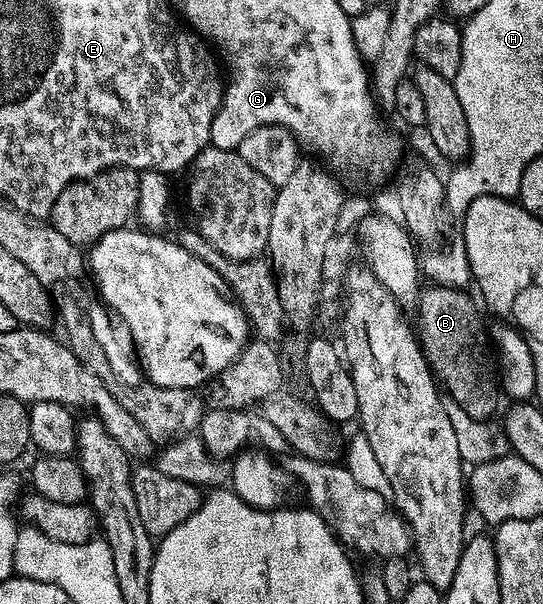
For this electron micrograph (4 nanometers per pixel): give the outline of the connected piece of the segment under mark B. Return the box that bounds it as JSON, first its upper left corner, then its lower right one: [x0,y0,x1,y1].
[416,284,500,421]

